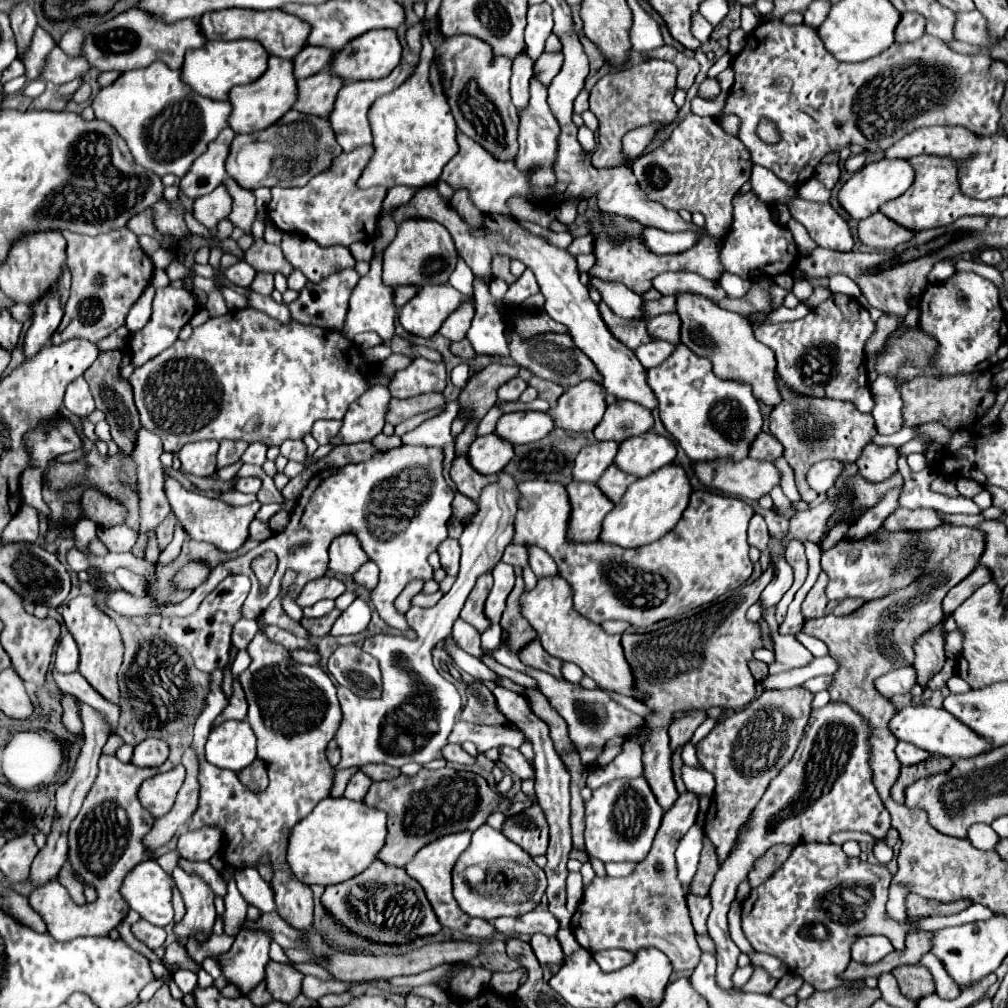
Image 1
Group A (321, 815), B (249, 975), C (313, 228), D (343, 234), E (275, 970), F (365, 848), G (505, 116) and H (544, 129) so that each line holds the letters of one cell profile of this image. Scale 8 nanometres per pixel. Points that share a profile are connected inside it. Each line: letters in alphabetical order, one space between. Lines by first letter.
A F
B
C D
E
G
H

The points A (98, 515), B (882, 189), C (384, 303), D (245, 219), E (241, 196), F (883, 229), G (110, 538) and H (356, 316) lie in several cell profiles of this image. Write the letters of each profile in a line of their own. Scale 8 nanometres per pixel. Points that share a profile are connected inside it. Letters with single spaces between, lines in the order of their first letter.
A
B
C H
D E
F
G

